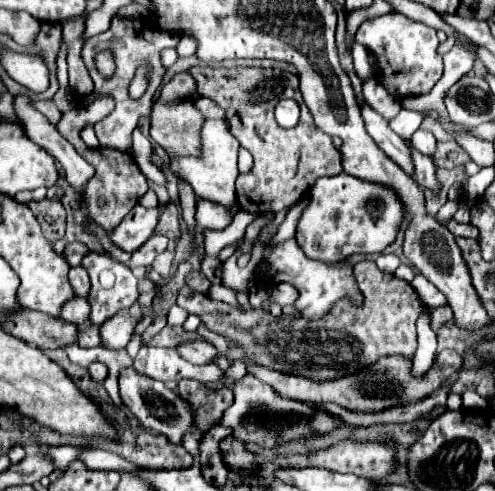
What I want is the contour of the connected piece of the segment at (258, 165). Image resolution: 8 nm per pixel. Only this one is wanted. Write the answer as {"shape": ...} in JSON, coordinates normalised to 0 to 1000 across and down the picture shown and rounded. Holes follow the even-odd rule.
{"shape":[[[386,136],[382,153],[398,169],[398,193],[430,202],[446,222],[455,222],[455,246],[463,271],[511,316],[511,344],[503,356],[479,360],[479,409],[487,426],[507,434],[527,434],[531,426],[572,426],[600,409],[612,389],[628,385],[632,373],[653,356],[685,356],[689,312],[673,299],[669,279],[644,267],[632,251],[624,222],[616,218],[604,189],[604,157],[568,141],[527,141],[527,136]],[[564,202],[592,202],[608,218],[608,246],[596,263],[568,263],[556,255],[552,222]],[[608,316],[616,324],[620,348],[604,348]]]}

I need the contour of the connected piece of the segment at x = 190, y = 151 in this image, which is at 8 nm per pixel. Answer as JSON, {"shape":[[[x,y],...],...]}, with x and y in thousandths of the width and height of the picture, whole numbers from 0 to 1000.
{"shape":[[[382,202],[354,210],[313,210],[305,230],[305,279],[345,316],[402,316],[402,259],[410,234]]]}

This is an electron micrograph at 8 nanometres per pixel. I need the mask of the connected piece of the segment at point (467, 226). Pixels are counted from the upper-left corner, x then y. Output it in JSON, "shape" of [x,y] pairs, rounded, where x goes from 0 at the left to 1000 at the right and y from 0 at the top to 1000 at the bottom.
{"shape":[[[909,448],[893,456],[919,481],[962,487],[968,481],[966,466],[952,454],[925,454],[919,448]]]}

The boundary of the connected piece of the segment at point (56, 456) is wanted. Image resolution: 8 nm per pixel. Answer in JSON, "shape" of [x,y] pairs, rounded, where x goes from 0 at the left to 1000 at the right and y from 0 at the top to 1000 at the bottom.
{"shape":[[[103,906],[95,910],[95,927],[107,935],[107,943],[115,947],[115,959],[131,963],[135,959],[135,947],[156,935],[156,910],[139,910],[139,906]]]}

